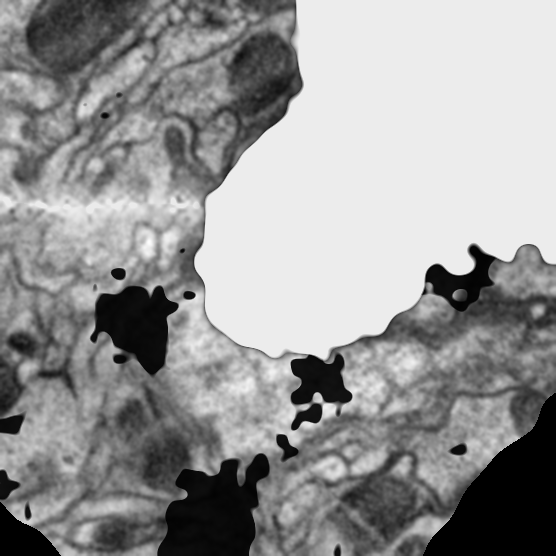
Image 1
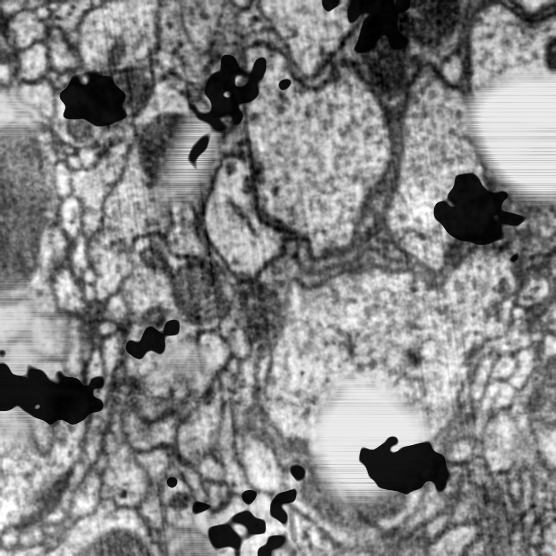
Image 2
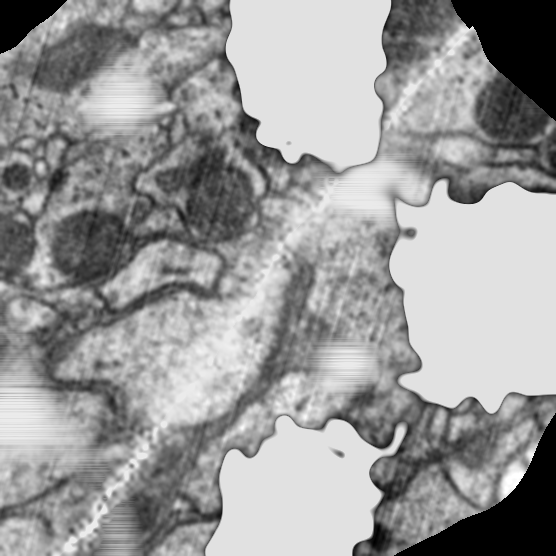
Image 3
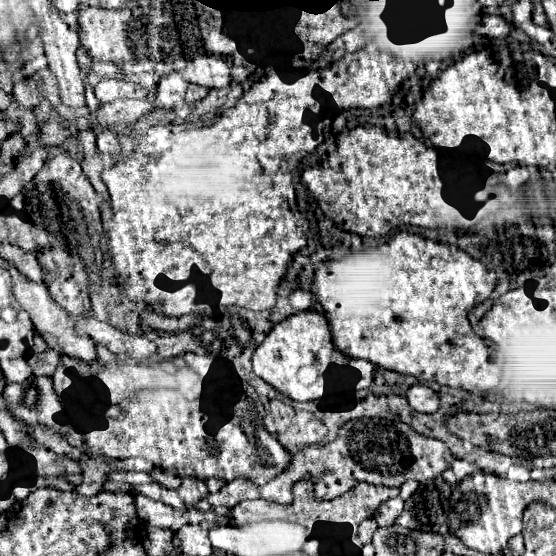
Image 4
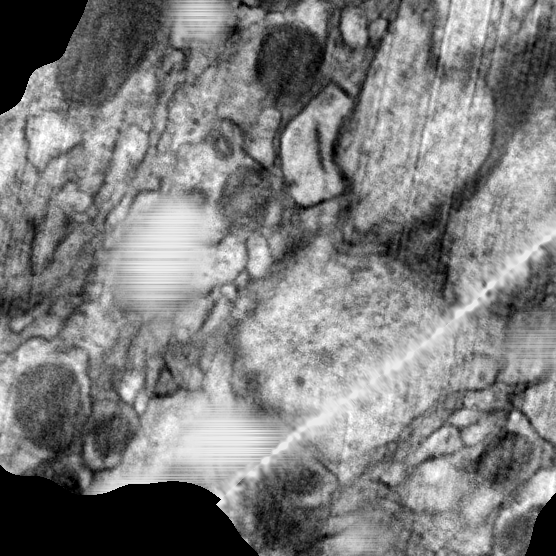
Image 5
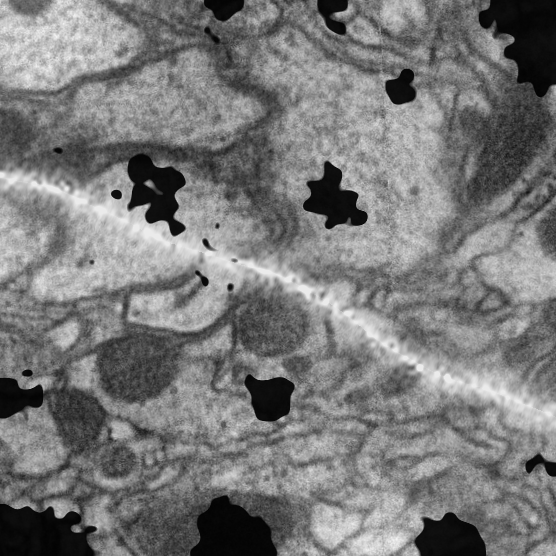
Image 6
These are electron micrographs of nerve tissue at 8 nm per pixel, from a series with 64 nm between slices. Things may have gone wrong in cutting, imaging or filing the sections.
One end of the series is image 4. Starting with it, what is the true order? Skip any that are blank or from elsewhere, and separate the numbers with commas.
4, 1, 2, 5, 6, 3

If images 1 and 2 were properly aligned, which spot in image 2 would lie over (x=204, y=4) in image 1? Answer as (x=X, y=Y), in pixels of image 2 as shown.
(x=86, y=135)

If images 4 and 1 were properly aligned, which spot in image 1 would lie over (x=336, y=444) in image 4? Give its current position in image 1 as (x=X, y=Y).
(x=233, y=97)

